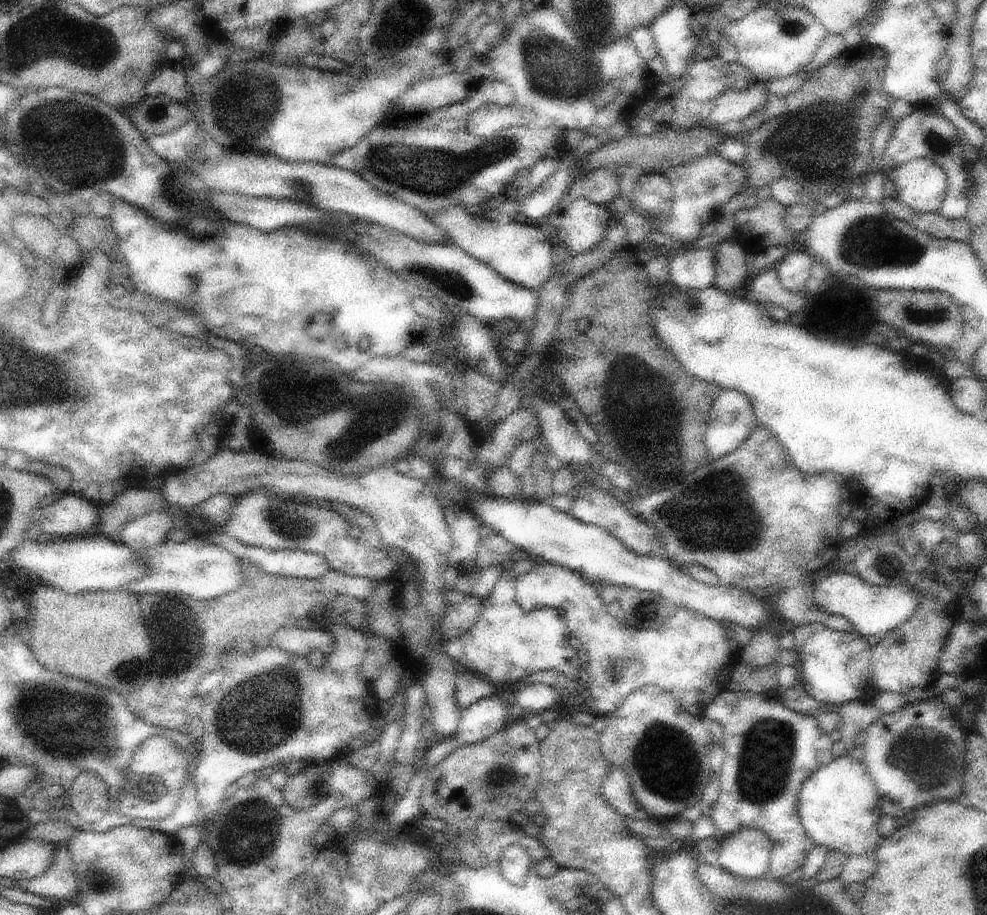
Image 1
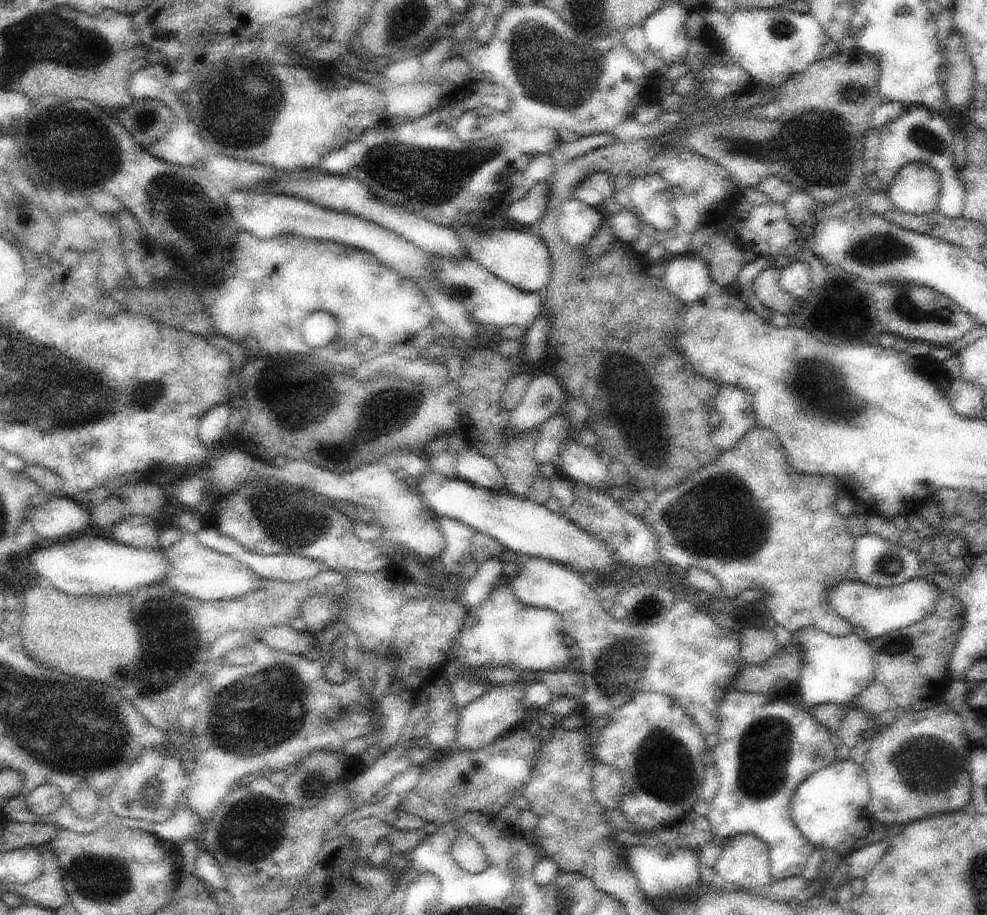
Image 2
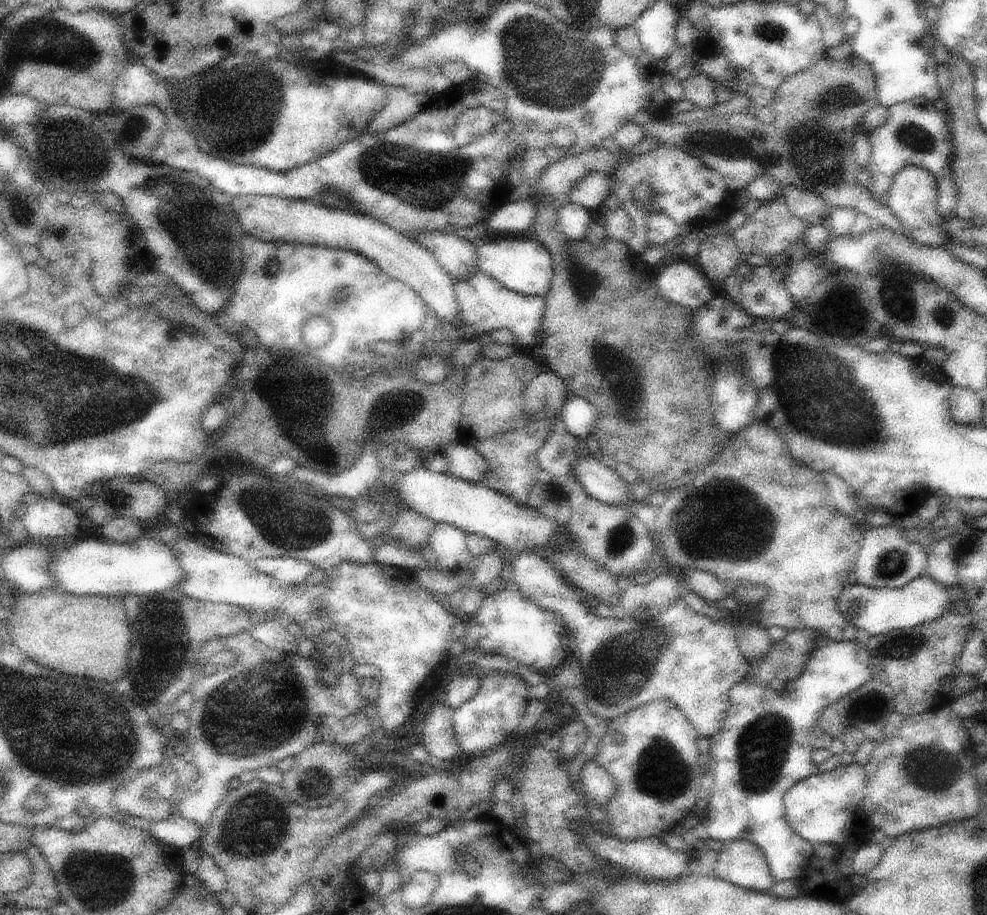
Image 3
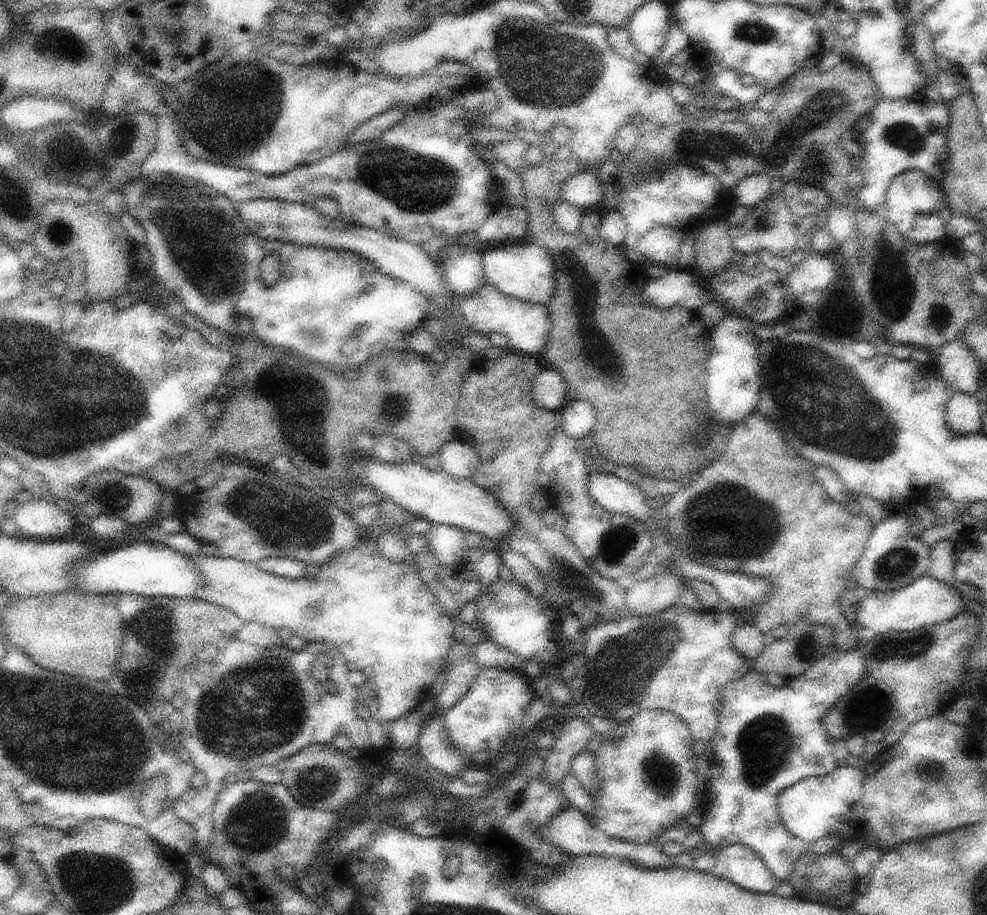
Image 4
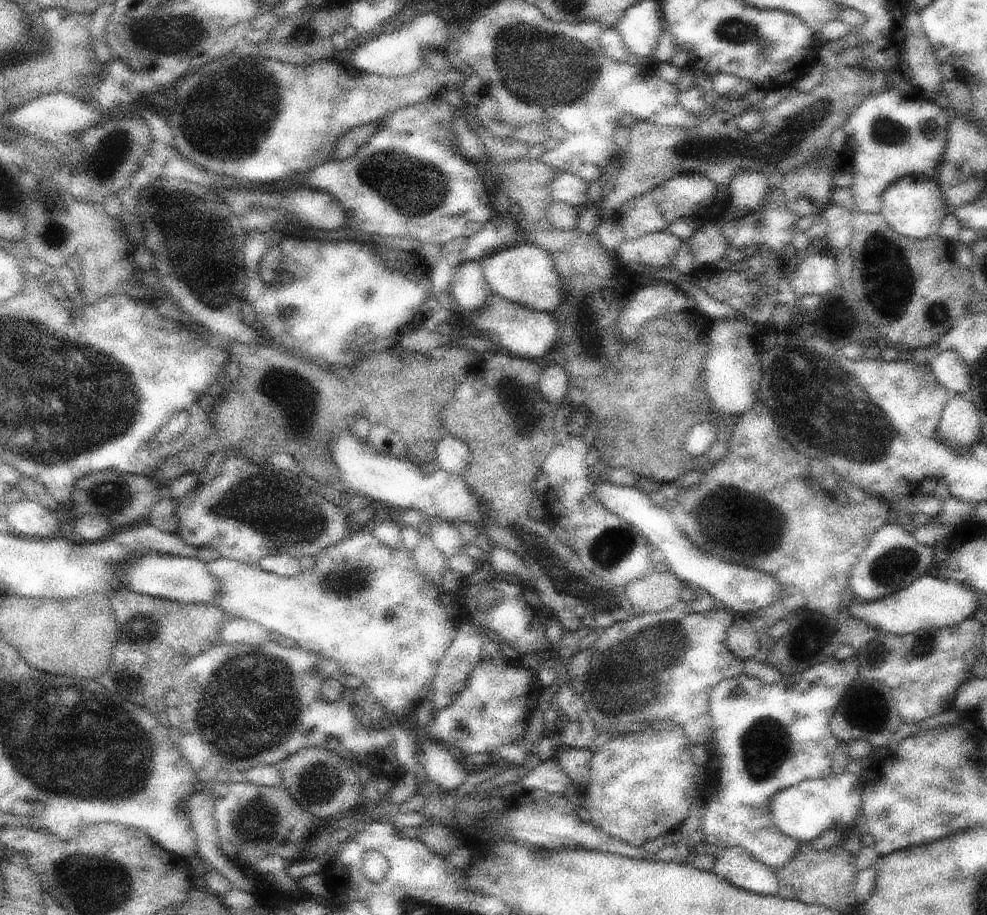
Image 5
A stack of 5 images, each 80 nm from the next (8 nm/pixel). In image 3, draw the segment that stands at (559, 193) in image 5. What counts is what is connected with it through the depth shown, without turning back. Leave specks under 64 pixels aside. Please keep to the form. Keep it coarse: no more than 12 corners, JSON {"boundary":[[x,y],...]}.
{"boundary":[[596,171],[575,184],[570,200],[594,210],[613,183]]}

